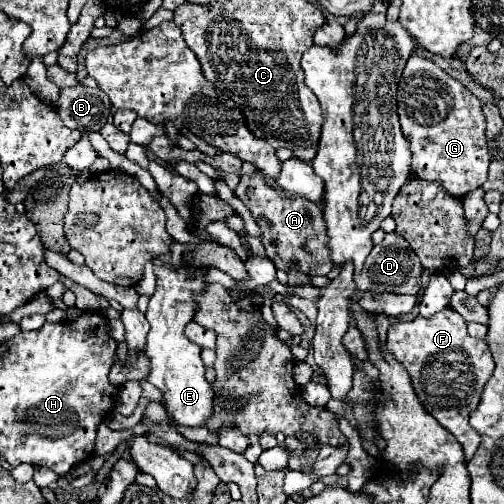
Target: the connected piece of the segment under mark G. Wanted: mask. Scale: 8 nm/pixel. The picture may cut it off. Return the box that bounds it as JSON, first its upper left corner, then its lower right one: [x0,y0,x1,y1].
[397,55,491,195]

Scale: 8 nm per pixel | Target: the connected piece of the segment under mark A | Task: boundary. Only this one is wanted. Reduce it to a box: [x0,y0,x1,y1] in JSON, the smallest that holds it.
[235,171,333,277]

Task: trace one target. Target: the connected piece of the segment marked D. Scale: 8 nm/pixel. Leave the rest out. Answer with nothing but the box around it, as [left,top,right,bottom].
[355,233,421,295]

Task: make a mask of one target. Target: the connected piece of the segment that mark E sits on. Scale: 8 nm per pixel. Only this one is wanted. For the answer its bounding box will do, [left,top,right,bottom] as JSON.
[145,241,213,427]

